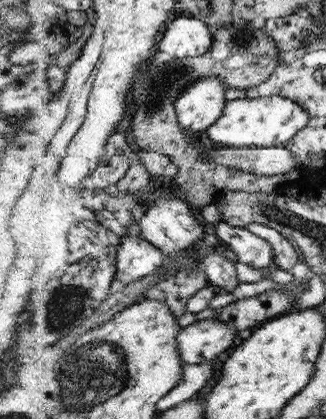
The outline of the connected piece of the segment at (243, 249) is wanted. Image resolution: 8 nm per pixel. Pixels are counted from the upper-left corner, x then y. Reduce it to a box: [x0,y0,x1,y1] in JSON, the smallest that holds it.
[217,220,293,284]

